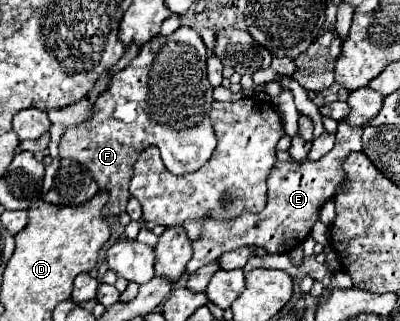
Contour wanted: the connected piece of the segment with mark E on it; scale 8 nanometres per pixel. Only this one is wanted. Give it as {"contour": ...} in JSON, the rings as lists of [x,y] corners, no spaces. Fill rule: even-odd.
{"contour":[[[340,121],[336,131],[336,145],[332,153],[324,155],[318,161],[276,161],[274,169],[268,177],[268,205],[260,213],[244,213],[234,221],[204,221],[204,237],[194,241],[194,255],[186,267],[186,273],[194,273],[196,269],[216,261],[222,253],[232,251],[236,247],[262,247],[268,253],[288,253],[296,245],[300,245],[312,231],[318,221],[320,209],[326,201],[330,201],[336,191],[346,183],[342,163],[348,159],[348,153],[362,151],[362,127],[352,127],[346,121]]]}

